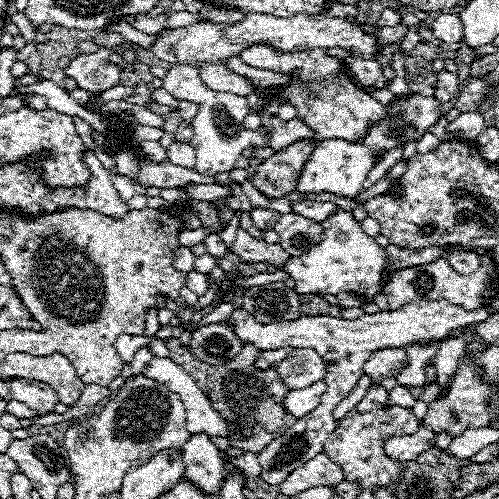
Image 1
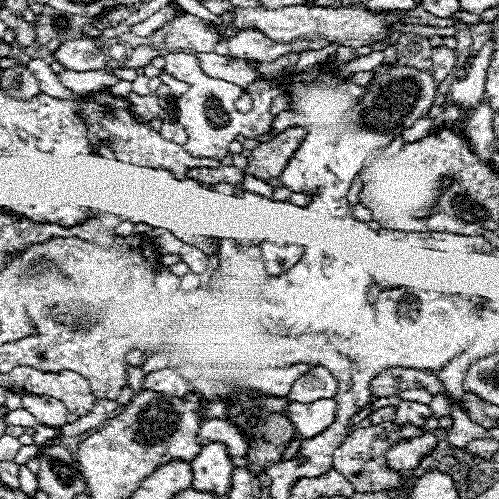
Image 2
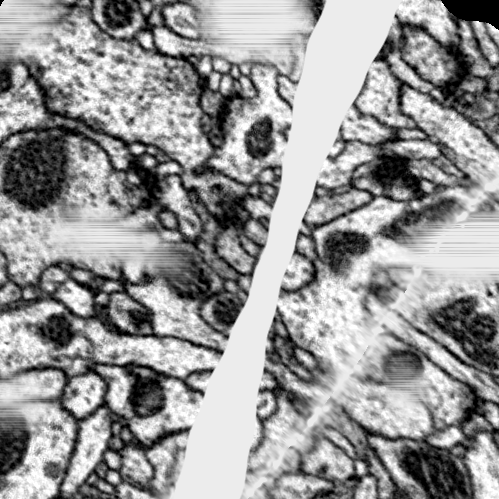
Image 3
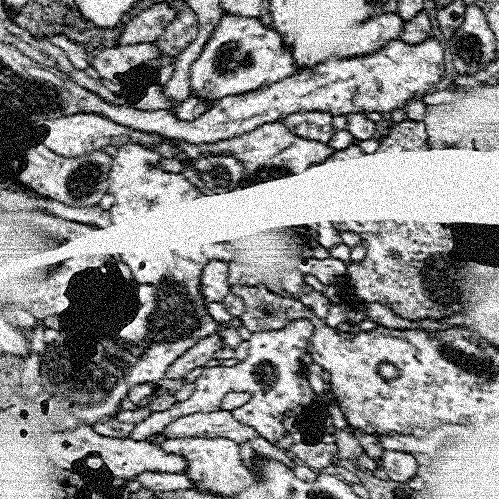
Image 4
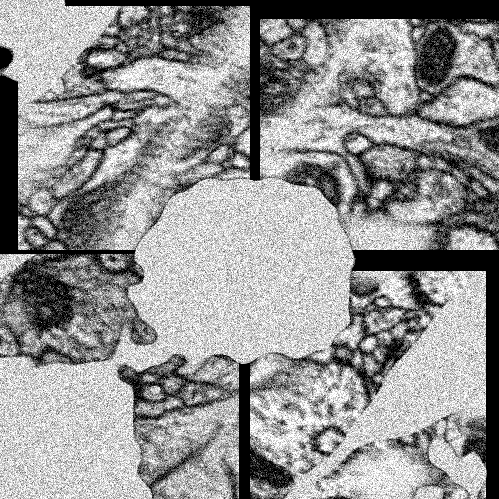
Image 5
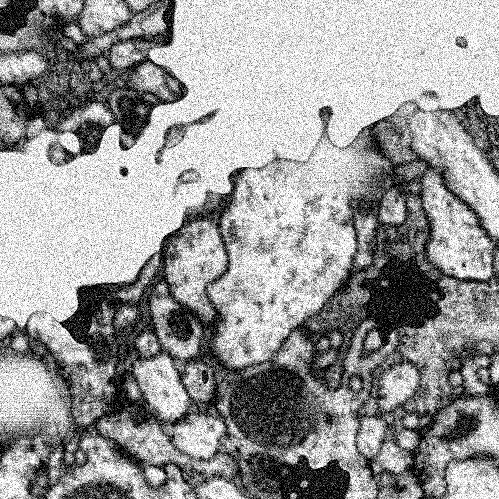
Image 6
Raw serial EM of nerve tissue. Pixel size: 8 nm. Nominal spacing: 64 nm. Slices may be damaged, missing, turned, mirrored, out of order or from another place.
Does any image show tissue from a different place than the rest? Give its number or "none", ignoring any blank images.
6

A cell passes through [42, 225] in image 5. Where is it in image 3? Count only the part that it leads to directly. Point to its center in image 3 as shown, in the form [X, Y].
[304, 246]

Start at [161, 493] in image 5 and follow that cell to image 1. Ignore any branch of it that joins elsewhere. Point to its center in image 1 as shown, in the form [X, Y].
[143, 484]

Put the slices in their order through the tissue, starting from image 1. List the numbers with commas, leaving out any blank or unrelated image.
1, 2, 3, 4, 5

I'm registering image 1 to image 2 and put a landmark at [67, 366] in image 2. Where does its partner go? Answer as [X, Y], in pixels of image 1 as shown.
[57, 354]

